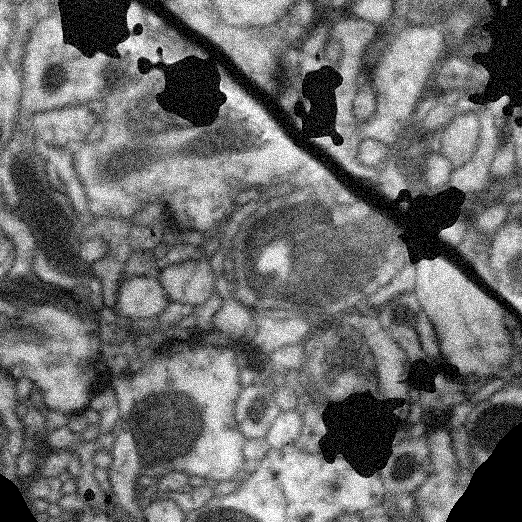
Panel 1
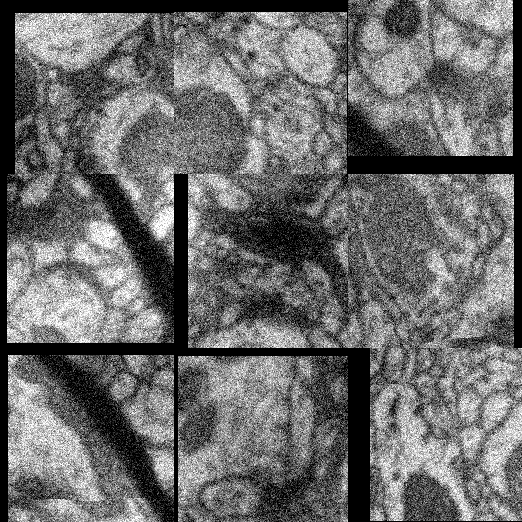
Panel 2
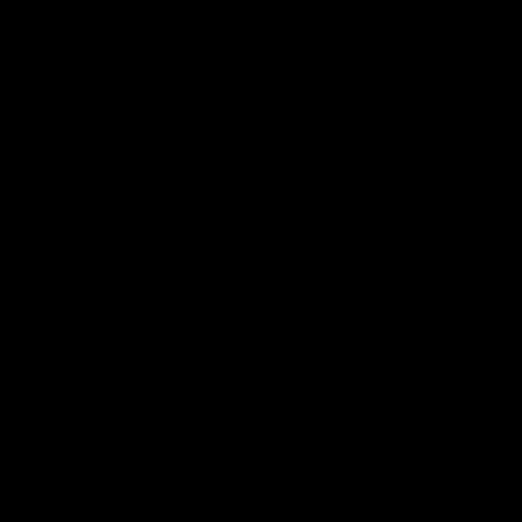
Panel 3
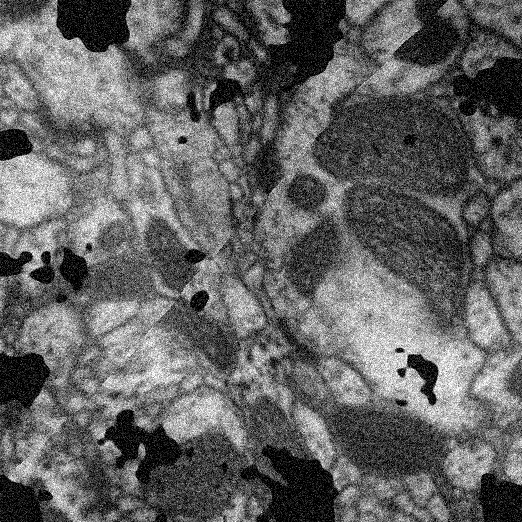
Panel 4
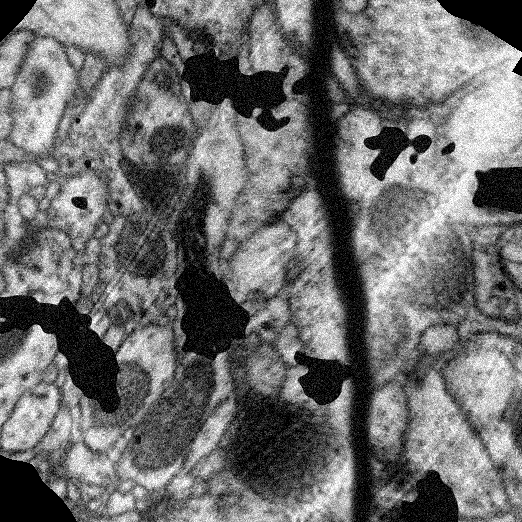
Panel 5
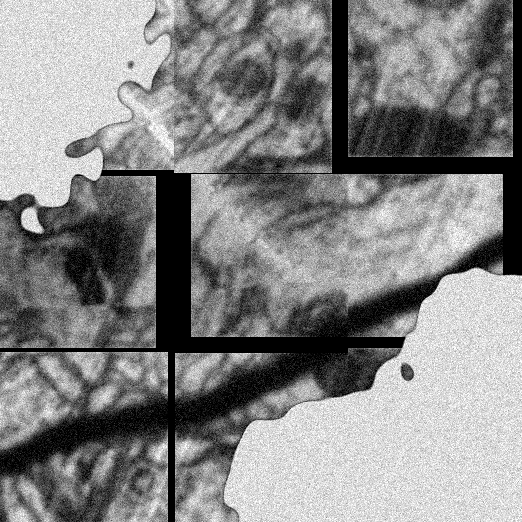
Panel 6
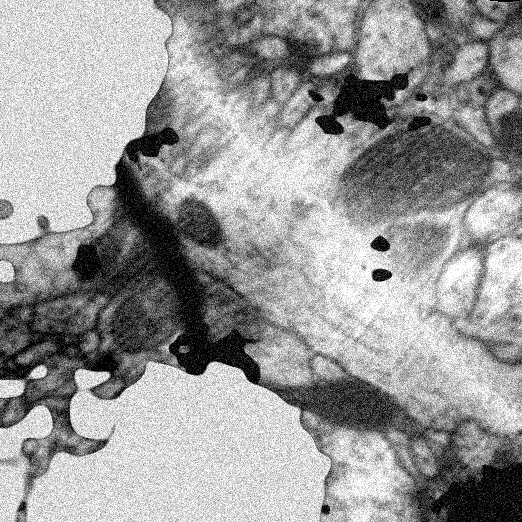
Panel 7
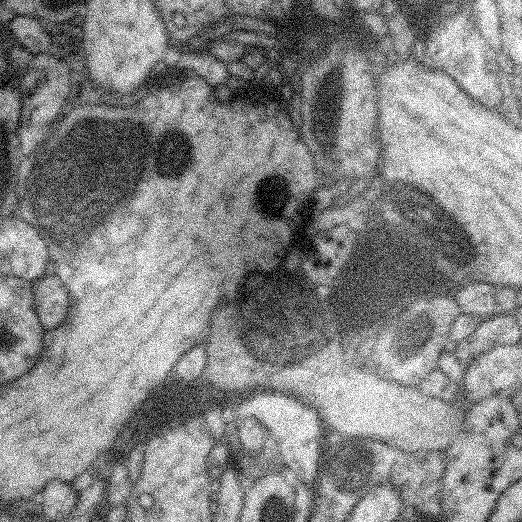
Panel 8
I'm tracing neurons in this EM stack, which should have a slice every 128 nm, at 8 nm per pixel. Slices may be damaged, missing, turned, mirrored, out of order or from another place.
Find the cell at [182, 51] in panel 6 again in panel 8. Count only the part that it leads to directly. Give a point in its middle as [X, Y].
[378, 510]

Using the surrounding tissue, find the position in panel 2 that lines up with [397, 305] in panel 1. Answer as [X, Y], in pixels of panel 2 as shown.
[152, 53]

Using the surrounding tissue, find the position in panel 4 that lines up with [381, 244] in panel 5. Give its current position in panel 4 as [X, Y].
[354, 183]

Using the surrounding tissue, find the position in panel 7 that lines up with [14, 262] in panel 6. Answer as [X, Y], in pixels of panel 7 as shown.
[36, 253]

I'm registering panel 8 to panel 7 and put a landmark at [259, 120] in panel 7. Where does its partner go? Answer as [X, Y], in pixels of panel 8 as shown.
[253, 83]

